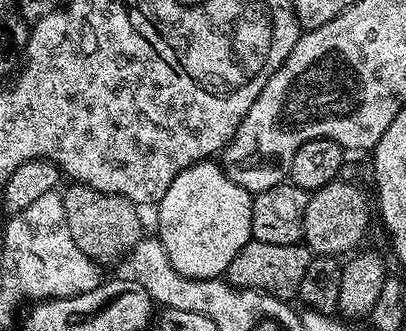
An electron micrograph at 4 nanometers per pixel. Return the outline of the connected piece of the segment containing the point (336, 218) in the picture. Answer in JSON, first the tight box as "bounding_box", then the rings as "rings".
{"bounding_box":[303,180,370,257],"rings":[[[345,180],[332,181],[327,183],[327,187],[319,187],[309,193],[303,241],[314,254],[323,257],[337,257],[342,255],[341,253],[352,254],[360,246],[357,244],[364,239],[365,232],[369,229],[370,198],[368,201],[359,186]]]}

